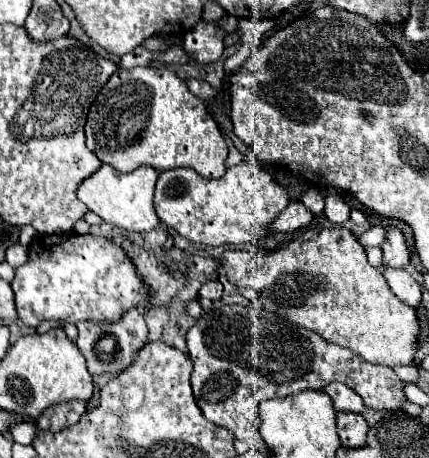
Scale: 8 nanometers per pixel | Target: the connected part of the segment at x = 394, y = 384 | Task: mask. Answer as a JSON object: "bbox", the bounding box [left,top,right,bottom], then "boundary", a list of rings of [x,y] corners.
{"bbox":[186,305,408,441],"boundary":[[[222,305],[220,309],[204,313],[198,319],[198,323],[190,327],[190,331],[186,333],[186,343],[188,343],[188,355],[194,363],[190,383],[196,405],[200,407],[202,415],[208,421],[230,429],[240,441],[250,441],[258,435],[262,401],[274,397],[288,397],[306,389],[318,391],[332,381],[344,383],[350,389],[354,389],[364,399],[364,405],[376,411],[400,409],[408,401],[404,395],[404,381],[400,381],[400,377],[390,367],[372,365],[362,357],[358,357],[356,353],[352,353],[350,349],[328,343],[320,335],[302,329],[300,325],[288,319],[274,321],[274,315],[260,311],[260,307],[254,305]]]}

